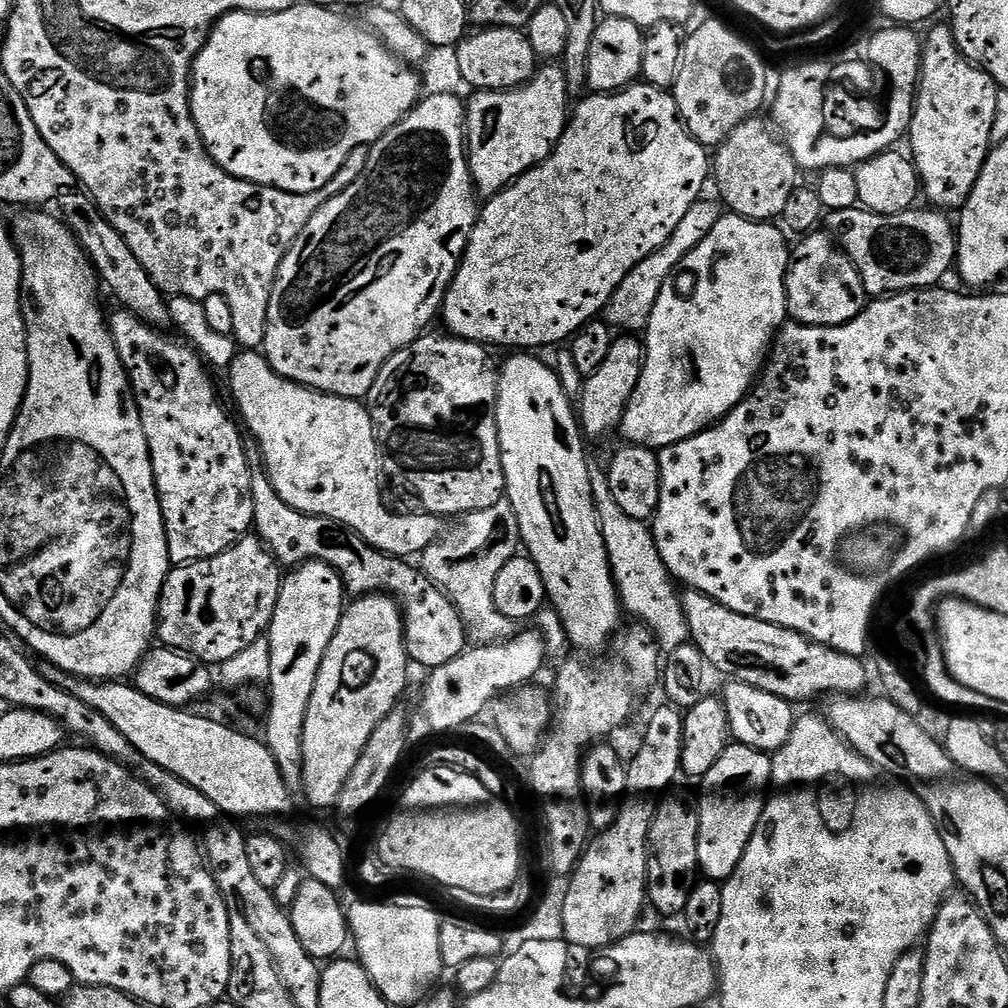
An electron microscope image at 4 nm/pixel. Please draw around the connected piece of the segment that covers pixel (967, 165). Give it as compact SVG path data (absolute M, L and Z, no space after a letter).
M947 23L935 24L931 25L933 28L929 30L928 37L925 35L922 40L920 78L914 97L912 122L908 125L906 137L912 143L911 161L915 164L919 176L923 199L928 199L932 203L929 205L940 210L959 210L970 198L974 182L978 182L978 174L993 147L991 131L1001 89L992 81L988 72L982 71L977 64L967 60L960 53L951 27Z

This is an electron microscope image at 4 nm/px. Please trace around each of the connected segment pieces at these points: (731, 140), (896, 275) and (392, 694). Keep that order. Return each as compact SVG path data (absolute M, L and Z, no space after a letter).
M760 118L743 120L714 152L714 184L729 213L748 220L775 221L786 210L786 198L798 187L798 169L792 151Z
M855 206L827 213L827 227L834 233L842 251L854 262L869 297L883 298L898 292L930 288L939 285L948 271L953 271L958 243L953 221L951 224L940 210L916 211L883 216Z
M369 594L353 599L342 612L337 633L330 640L325 657L322 658L317 681L314 682L314 690L310 695L309 709L306 710L305 729L302 730L302 770L304 771L302 792L303 795L308 795L308 800L314 807L328 808L331 804L333 807L339 801L340 792L346 786L346 778L350 778L354 766L358 766L358 758L362 754L366 742L370 742L370 734L374 734L374 730L380 725L382 718L386 718L390 714L390 710L401 703L400 695L403 694L404 687L408 684L408 668L410 669L410 661L404 645L404 614L400 610L400 605L387 594Z

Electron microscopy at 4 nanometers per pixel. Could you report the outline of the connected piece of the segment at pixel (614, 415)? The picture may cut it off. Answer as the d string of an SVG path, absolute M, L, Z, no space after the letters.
M632 334L617 335L602 366L598 366L598 370L594 370L594 374L590 374L583 381L584 389L580 392L580 404L578 400L578 423L581 433L589 441L600 440L619 429L620 419L624 416L626 406L638 386L638 378L644 369L646 348L635 338L637 337Z

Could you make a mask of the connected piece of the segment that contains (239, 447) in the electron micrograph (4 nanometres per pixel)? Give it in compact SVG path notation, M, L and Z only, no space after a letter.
M116 310L116 313L111 313L110 316L110 327L112 330L112 337L114 338L114 346L118 350L118 354L122 358L122 366L128 372L128 378L132 382L132 392L136 396L136 405L138 406L138 410L140 411L140 417L142 418L142 430L146 434L146 438L148 439L148 453L150 454L150 458L152 459L152 473L154 474L154 478L156 479L156 493L160 496L160 509L162 510L162 518L164 519L164 529L166 530L166 542L168 543L168 559L171 561L173 565L179 566L182 564L191 564L193 560L209 560L212 556L217 556L218 554L222 554L227 550L230 546L234 546L236 543L242 539L243 536L249 535L250 529L253 527L252 519L254 518L254 498L252 497L252 491L250 490L250 482L252 481L252 473L253 469L250 467L248 459L246 458L246 454L244 453L244 441L245 437L243 435L240 436L240 432L236 429L237 421L233 419L231 420L228 417L228 412L224 409L224 404L220 401L220 396L216 393L216 388L212 385L212 380L208 377L209 369L206 367L204 360L201 359L199 355L192 354L192 356L187 356L187 352L190 351L189 345L184 342L179 342L180 344L175 344L174 341L168 337L168 334L165 334L161 329L152 328L146 322L142 322L138 317L135 316L133 312L126 312L123 310Z

